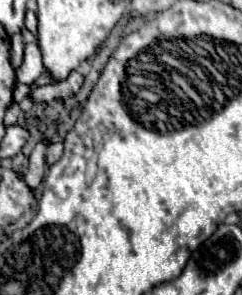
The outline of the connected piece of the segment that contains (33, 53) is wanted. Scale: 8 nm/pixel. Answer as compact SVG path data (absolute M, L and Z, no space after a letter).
M27 43L25 45L25 59L21 69L17 71L17 81L19 83L33 83L41 73L45 71L45 65L41 61L41 51L37 43Z

